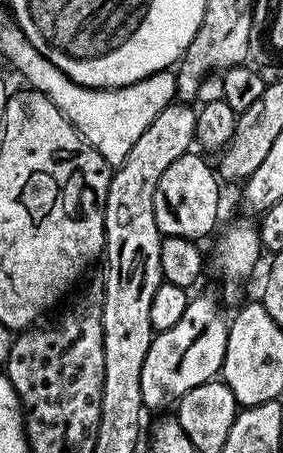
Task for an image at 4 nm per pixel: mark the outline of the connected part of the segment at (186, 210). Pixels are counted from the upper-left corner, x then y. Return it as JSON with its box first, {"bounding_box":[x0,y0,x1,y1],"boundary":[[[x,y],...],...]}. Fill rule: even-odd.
{"bounding_box":[155,152,221,240],"boundary":[[[196,152],[185,153],[161,175],[155,188],[155,224],[162,235],[170,238],[201,240],[213,230],[217,222],[217,209],[221,206],[221,190],[217,187],[218,175]]]}

